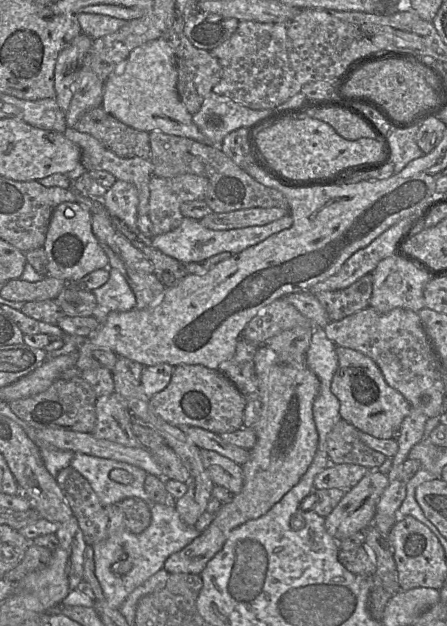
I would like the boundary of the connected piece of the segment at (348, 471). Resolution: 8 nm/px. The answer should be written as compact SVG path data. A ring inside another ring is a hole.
M332 464L319 473L314 479L315 489L337 488L348 491L370 470L355 464Z

